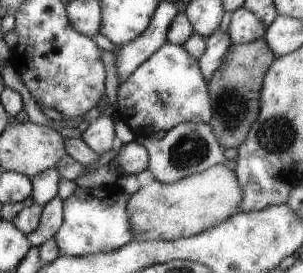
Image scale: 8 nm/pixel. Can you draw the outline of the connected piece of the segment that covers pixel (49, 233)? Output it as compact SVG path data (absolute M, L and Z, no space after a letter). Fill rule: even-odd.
M57 195L42 205L42 214L40 216L40 224L38 224L34 232L30 232L28 242L31 247L40 247L43 242L52 238L60 226L62 226L62 218L64 216L64 203Z

